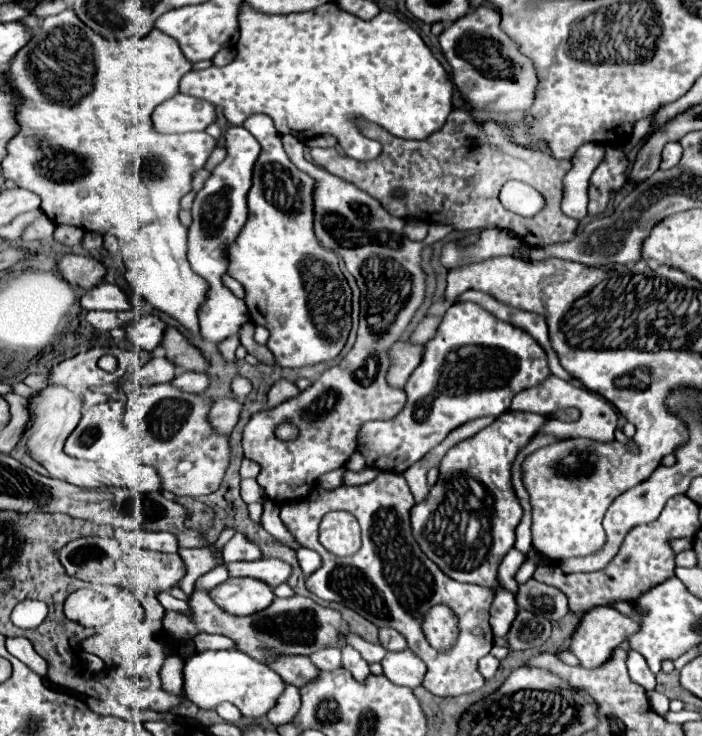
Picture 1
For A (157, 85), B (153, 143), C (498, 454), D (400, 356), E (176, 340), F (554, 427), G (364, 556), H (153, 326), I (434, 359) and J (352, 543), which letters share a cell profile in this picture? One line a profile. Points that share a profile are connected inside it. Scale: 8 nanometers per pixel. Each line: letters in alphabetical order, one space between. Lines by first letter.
A B
C
D
E
F
G
H
I
J

